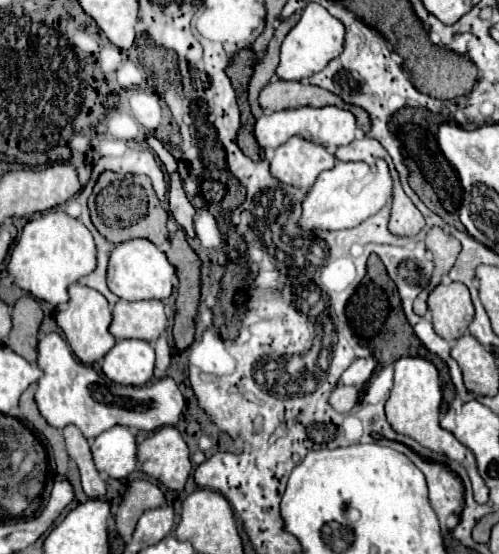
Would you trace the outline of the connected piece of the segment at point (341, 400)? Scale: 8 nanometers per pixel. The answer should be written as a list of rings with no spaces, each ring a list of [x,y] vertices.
[[[338,384],[332,394],[330,394],[330,406],[336,410],[336,412],[350,412],[358,402],[358,388],[356,386],[344,386],[344,384]]]

